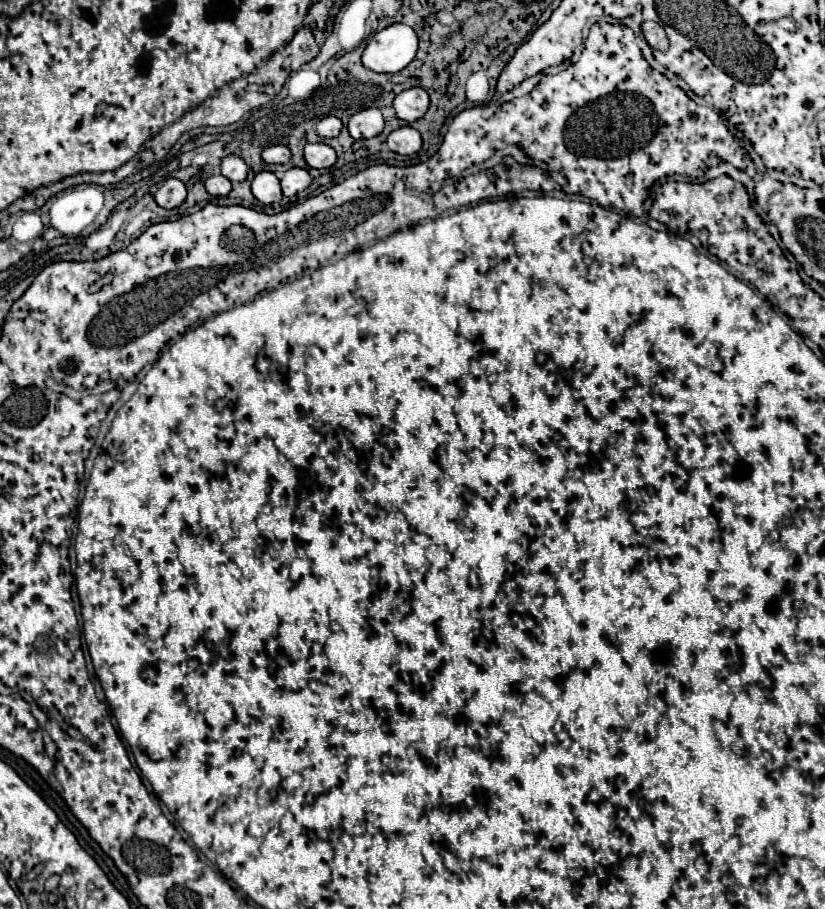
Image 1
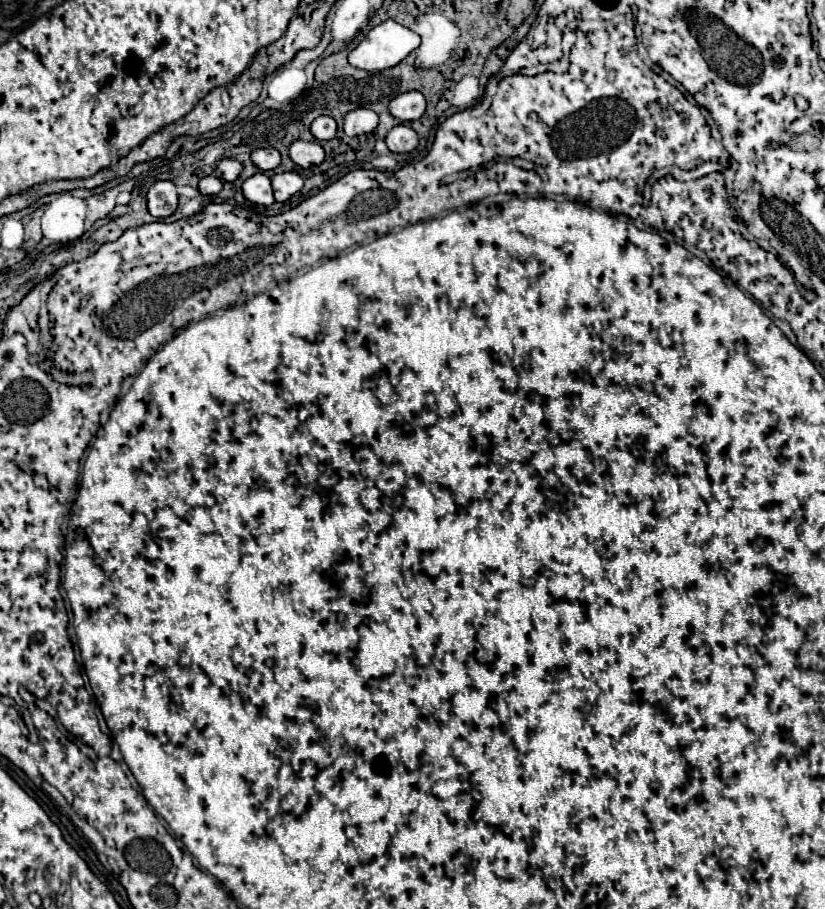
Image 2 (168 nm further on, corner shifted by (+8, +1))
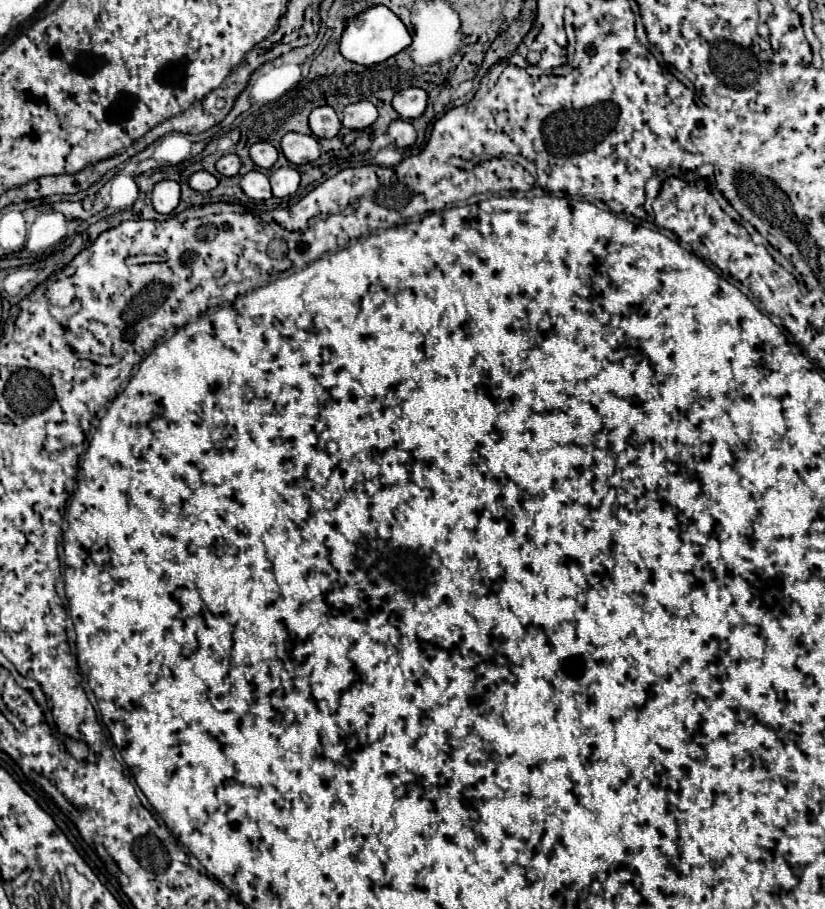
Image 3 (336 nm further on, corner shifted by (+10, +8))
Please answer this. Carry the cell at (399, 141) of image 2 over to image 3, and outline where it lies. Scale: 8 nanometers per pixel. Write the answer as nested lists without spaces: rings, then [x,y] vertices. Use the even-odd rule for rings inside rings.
[[[395,120],[393,124],[389,124],[389,130],[387,130],[387,136],[391,140],[391,144],[399,146],[399,148],[405,148],[405,146],[411,146],[415,142],[415,128],[409,120]]]

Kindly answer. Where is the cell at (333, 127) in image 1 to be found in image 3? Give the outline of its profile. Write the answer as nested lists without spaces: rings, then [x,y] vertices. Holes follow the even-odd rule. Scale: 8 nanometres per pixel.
[[[319,106],[309,114],[309,128],[317,138],[333,138],[341,128],[341,120],[337,118],[333,108]]]

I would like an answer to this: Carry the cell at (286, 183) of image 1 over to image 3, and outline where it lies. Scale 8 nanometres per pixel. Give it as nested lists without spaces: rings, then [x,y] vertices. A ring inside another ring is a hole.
[[[277,168],[275,172],[271,172],[269,180],[271,180],[273,196],[277,198],[291,196],[299,188],[299,172],[295,168]]]

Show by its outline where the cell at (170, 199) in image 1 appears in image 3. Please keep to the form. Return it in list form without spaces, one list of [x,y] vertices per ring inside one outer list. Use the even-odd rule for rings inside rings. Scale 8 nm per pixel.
[[[163,180],[159,184],[155,184],[153,192],[151,192],[151,200],[153,200],[153,208],[159,214],[171,214],[181,198],[181,190],[177,182],[171,180]]]

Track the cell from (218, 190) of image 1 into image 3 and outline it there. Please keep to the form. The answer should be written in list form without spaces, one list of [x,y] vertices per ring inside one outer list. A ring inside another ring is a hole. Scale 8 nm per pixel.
[[[195,172],[191,178],[189,178],[189,186],[195,190],[195,192],[209,192],[217,186],[217,178],[209,172]]]

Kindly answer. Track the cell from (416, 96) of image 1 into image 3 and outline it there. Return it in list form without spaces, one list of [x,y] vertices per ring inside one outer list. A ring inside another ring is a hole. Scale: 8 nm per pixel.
[[[407,88],[393,96],[393,108],[403,120],[415,120],[425,112],[427,92],[421,88]]]

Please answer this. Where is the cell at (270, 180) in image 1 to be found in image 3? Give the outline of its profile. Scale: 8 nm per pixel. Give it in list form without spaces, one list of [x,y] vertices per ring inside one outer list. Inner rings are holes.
[[[261,170],[247,172],[241,178],[241,190],[253,200],[269,200],[273,196],[271,186],[269,186],[269,178]]]

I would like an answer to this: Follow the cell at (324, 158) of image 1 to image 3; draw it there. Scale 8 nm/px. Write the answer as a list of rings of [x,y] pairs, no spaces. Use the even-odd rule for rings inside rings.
[[[289,132],[281,140],[281,150],[291,164],[307,164],[319,158],[319,142],[315,136]]]

